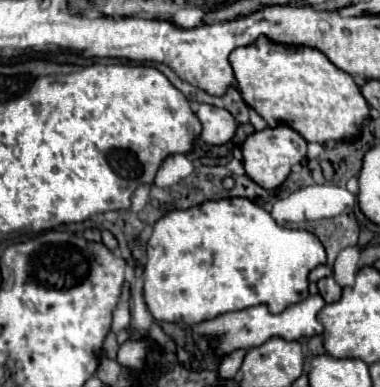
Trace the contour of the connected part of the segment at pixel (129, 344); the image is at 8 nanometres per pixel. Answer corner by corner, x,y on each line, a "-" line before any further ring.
126,341
124,345
120,345
118,363
130,369
140,369
144,365
146,351
148,351
148,341

